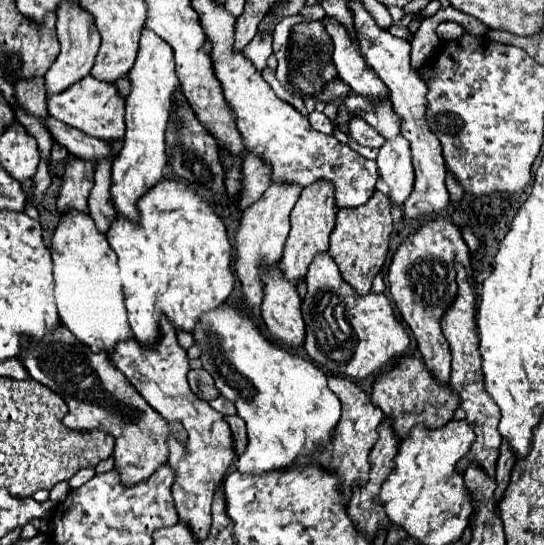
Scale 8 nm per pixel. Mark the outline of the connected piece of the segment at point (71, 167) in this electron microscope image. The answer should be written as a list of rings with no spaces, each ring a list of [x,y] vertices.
[[[72,160],[66,164],[64,182],[58,198],[58,212],[66,214],[68,210],[88,212],[88,196],[94,186],[94,166],[84,160]]]

